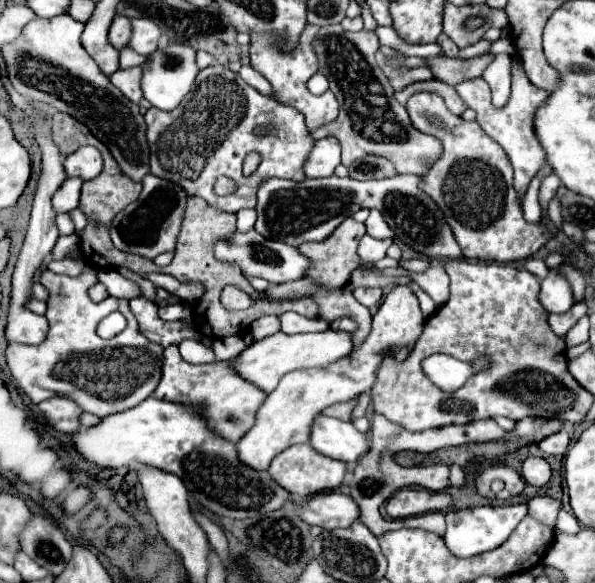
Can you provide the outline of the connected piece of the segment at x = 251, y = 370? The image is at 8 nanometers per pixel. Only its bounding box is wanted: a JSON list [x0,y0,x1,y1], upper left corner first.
[236,329,352,393]

